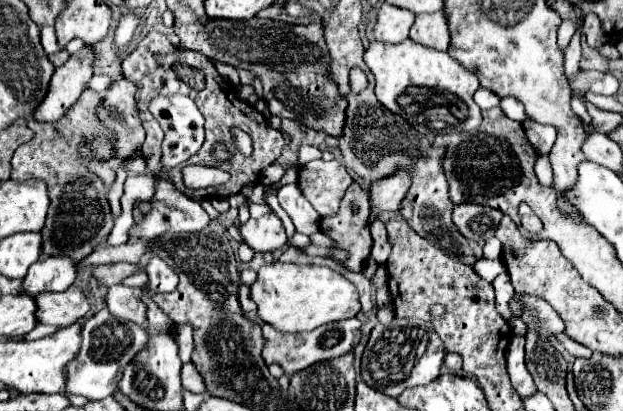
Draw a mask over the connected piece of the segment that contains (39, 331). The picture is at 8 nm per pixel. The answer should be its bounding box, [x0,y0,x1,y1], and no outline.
[24,324,59,341]

